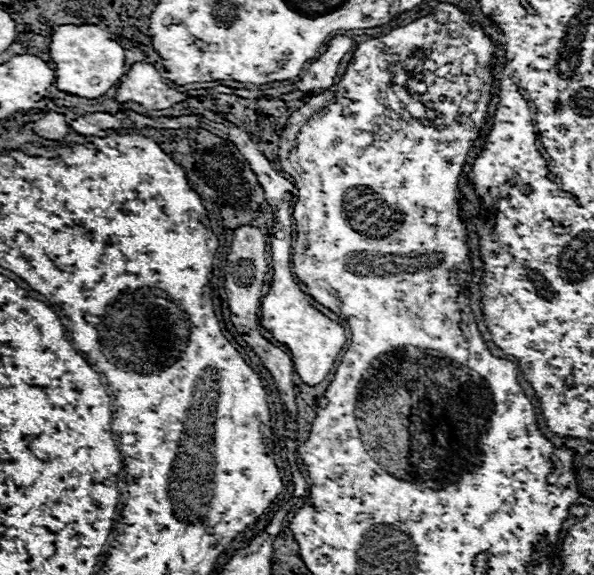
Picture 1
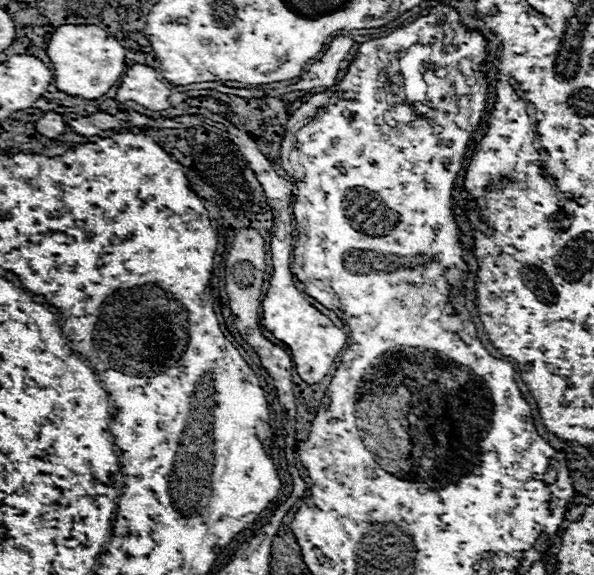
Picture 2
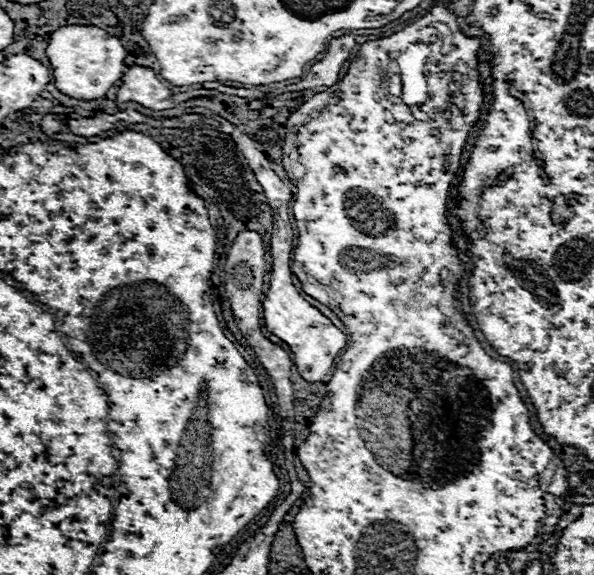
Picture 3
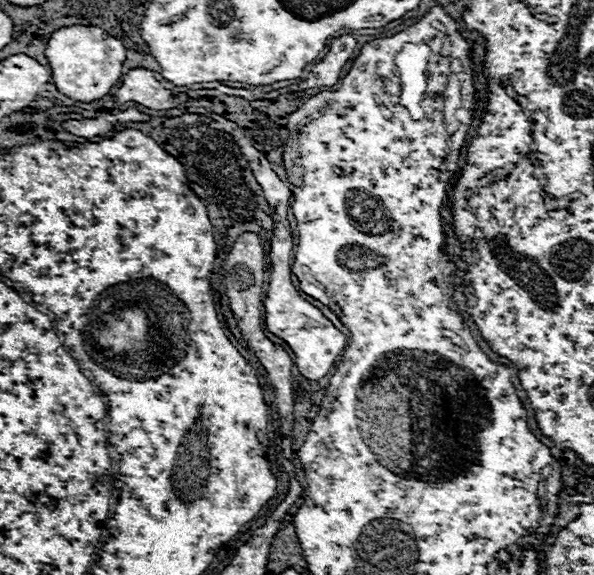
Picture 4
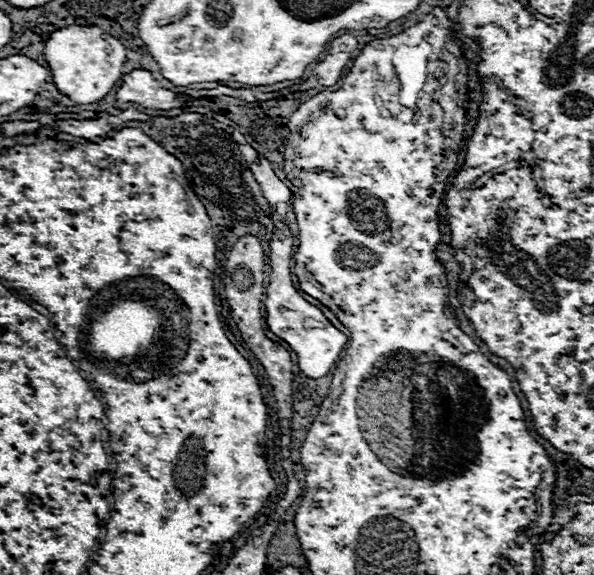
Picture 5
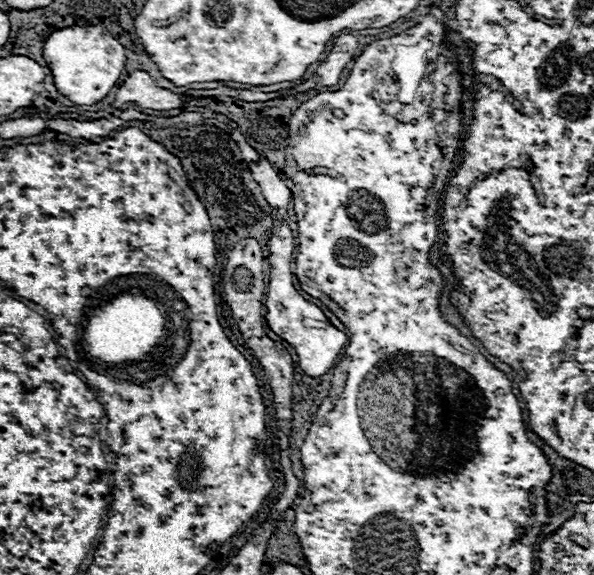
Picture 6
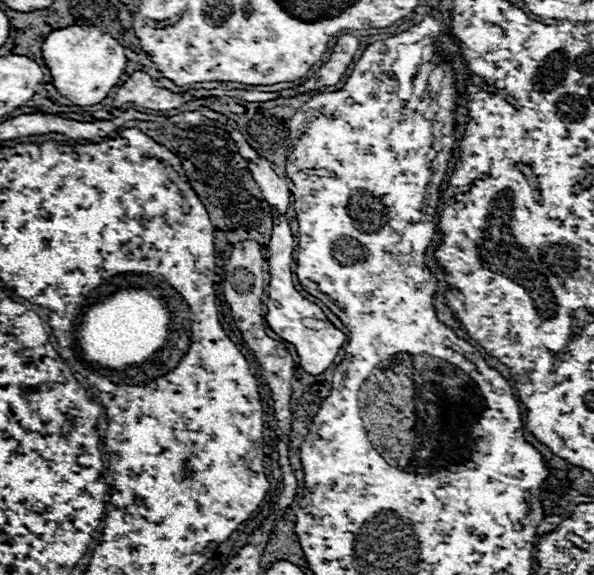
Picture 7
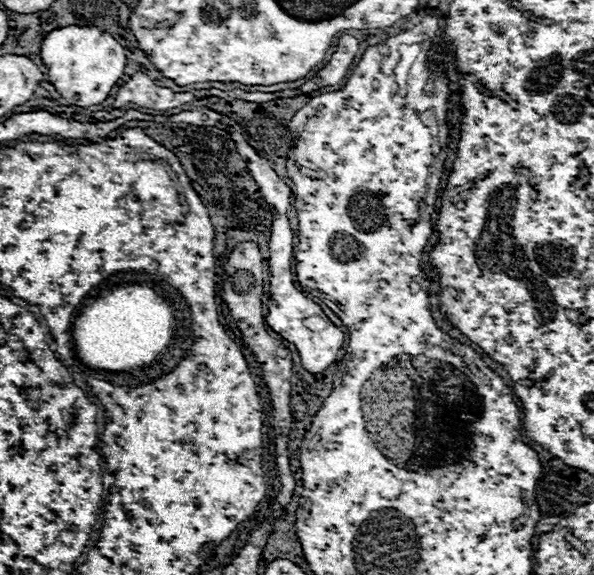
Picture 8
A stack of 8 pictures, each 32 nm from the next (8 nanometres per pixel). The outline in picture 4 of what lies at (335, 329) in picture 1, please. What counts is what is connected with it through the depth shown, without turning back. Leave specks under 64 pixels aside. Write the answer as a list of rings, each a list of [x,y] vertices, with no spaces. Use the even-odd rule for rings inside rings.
[[[272,238],[270,242],[270,260],[272,260],[272,274],[270,274],[270,288],[266,292],[266,300],[264,300],[264,310],[266,310],[266,328],[276,334],[278,338],[282,338],[292,352],[296,354],[296,366],[300,370],[300,374],[308,380],[320,380],[324,378],[336,358],[342,354],[344,346],[346,346],[346,336],[332,326],[332,322],[310,302],[306,302],[304,298],[300,298],[298,290],[294,288],[290,276],[290,260],[292,260],[292,240],[278,240]],[[308,320],[316,320],[322,326],[320,328],[306,328]]]

